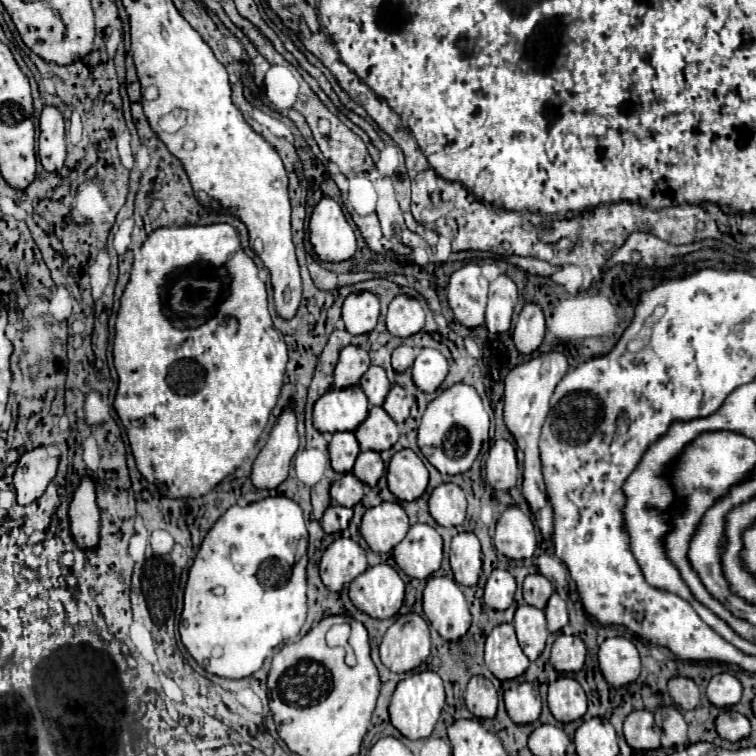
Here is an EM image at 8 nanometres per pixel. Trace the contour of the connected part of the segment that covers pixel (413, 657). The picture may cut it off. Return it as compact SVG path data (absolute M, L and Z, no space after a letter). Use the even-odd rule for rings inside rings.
M416 615L398 617L380 643L380 659L394 673L416 669L430 655L428 623Z

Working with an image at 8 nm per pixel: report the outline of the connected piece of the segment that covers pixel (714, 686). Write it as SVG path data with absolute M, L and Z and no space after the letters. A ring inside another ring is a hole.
M718 673L710 679L708 689L706 689L706 697L716 707L732 707L742 697L742 685L734 675Z

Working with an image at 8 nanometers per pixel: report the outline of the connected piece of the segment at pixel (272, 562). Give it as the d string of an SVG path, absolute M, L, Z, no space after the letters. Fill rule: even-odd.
M278 495L278 497L266 497L262 501L256 501L256 503L250 503L246 507L238 507L238 505L232 505L216 523L214 527L206 533L202 545L200 545L200 551L190 567L190 573L188 573L188 583L186 583L186 591L184 591L184 609L182 609L182 619L180 619L180 639L186 647L186 651L194 657L194 661L208 673L212 675L218 675L218 677L226 677L226 679L244 679L244 677L250 677L252 673L256 673L264 659L272 653L274 647L278 647L280 643L288 641L288 639L294 639L298 637L304 621L306 621L306 565L308 565L308 557L306 553L298 559L298 543L300 539L308 539L308 531L306 531L306 523L304 523L304 517L302 517L302 509L298 507L298 503L294 503L292 499L284 497L284 495ZM212 589L222 589L222 595L220 597L214 597Z

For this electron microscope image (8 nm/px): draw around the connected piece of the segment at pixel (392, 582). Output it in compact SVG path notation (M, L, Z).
M390 565L368 567L348 585L352 603L374 619L388 619L398 613L404 601L404 581Z

